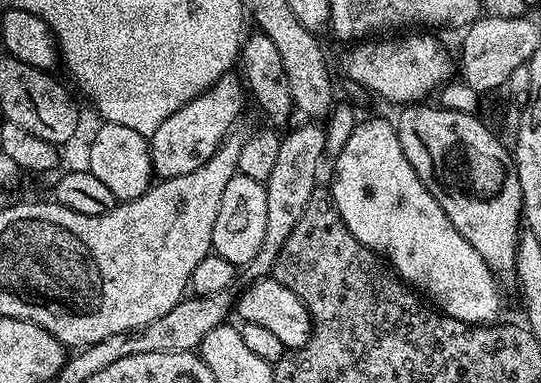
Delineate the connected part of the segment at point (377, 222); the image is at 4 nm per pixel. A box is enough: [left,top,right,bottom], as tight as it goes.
[329,118,501,325]

